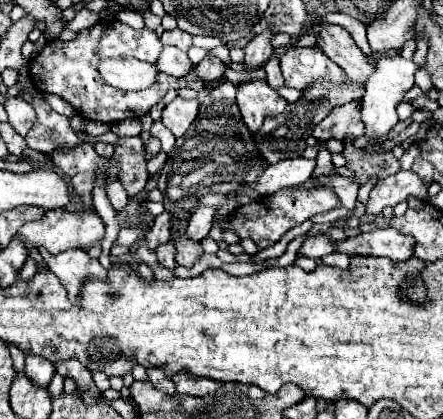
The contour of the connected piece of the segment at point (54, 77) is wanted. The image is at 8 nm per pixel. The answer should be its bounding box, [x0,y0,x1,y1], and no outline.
[30,20,204,124]

